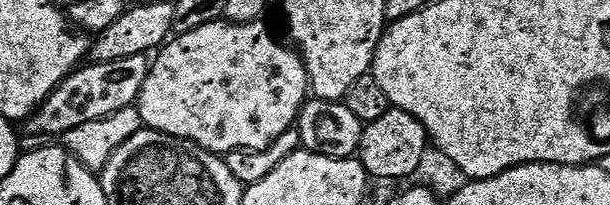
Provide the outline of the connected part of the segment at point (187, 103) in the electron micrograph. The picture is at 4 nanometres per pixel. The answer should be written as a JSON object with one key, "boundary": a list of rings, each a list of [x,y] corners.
{"boundary":[[[223,19],[167,40],[157,50],[150,74],[144,79],[144,87],[136,102],[143,126],[191,141],[201,149],[219,155],[237,149],[263,149],[280,139],[284,131],[295,128],[302,107],[308,100],[310,77],[306,74],[306,64],[301,56],[289,44],[281,45],[265,23],[261,19],[235,25]]]}

